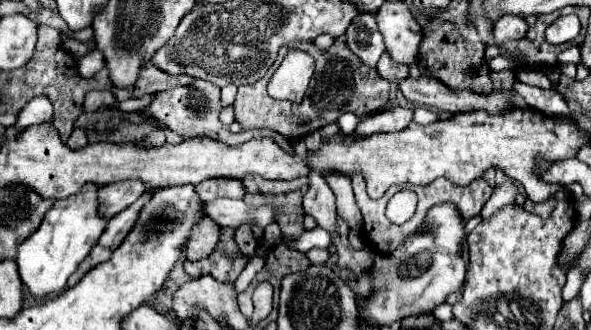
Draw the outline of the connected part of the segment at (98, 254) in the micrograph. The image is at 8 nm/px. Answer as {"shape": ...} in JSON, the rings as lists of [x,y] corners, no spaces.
{"shape":[[[95,245],[93,249],[91,249],[91,255],[87,255],[87,259],[77,267],[77,271],[71,275],[71,279],[67,281],[67,285],[69,287],[75,287],[77,285],[77,281],[89,271],[89,269],[93,269],[95,265],[99,265],[99,263],[103,263],[103,261],[109,261],[109,257],[111,257],[111,249],[109,247],[101,247],[101,245]]]}

